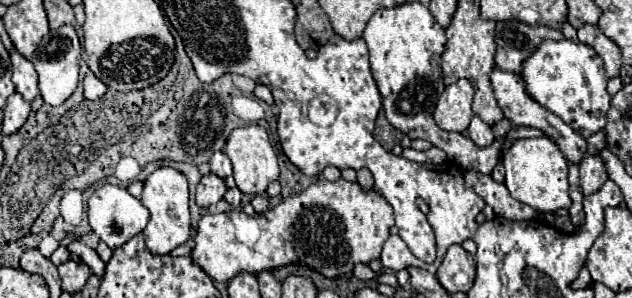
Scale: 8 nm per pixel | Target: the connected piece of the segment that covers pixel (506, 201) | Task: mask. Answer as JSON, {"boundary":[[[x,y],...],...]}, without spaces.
{"boundary":[[[468,170],[464,174],[466,185],[476,190],[487,205],[492,206],[494,214],[504,216],[508,220],[532,220],[536,218],[536,210],[528,208],[526,204],[520,204],[516,198],[510,196],[504,183],[495,182],[491,175],[484,175],[474,170]]]}

